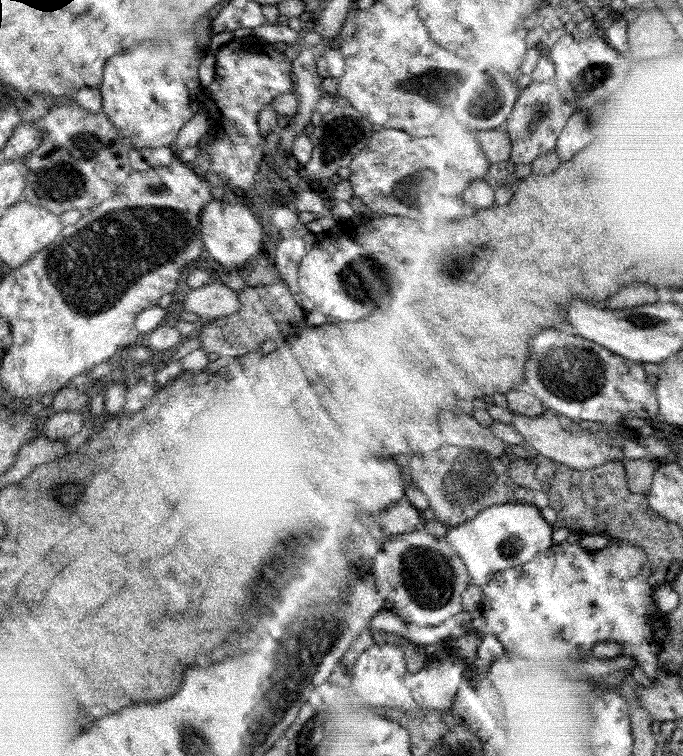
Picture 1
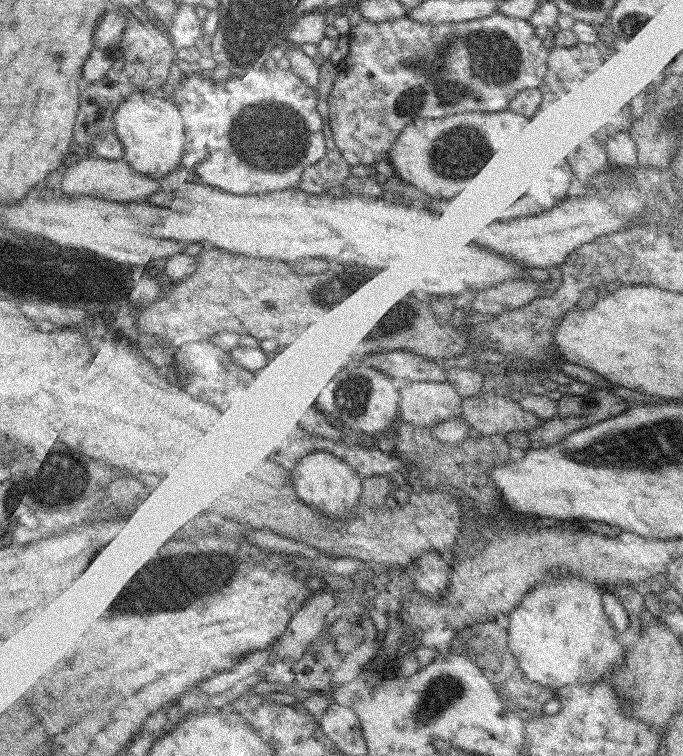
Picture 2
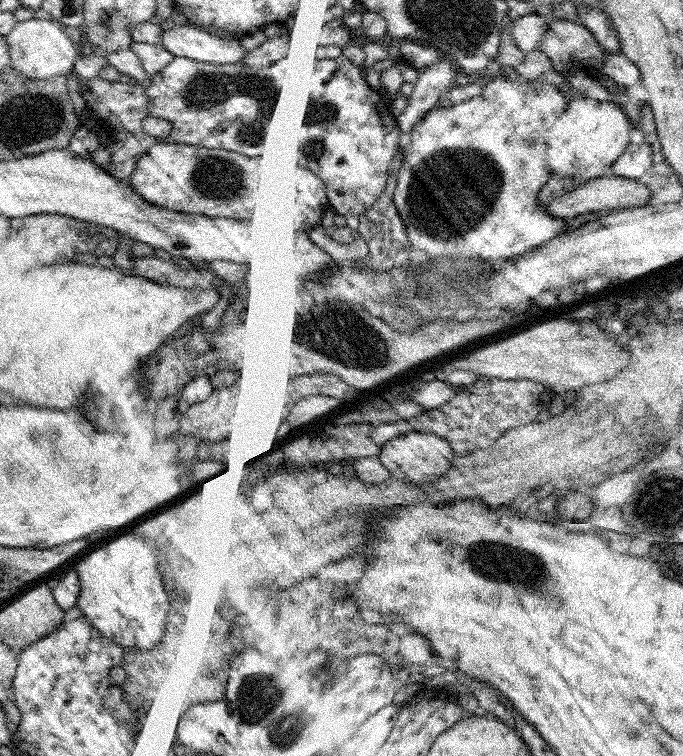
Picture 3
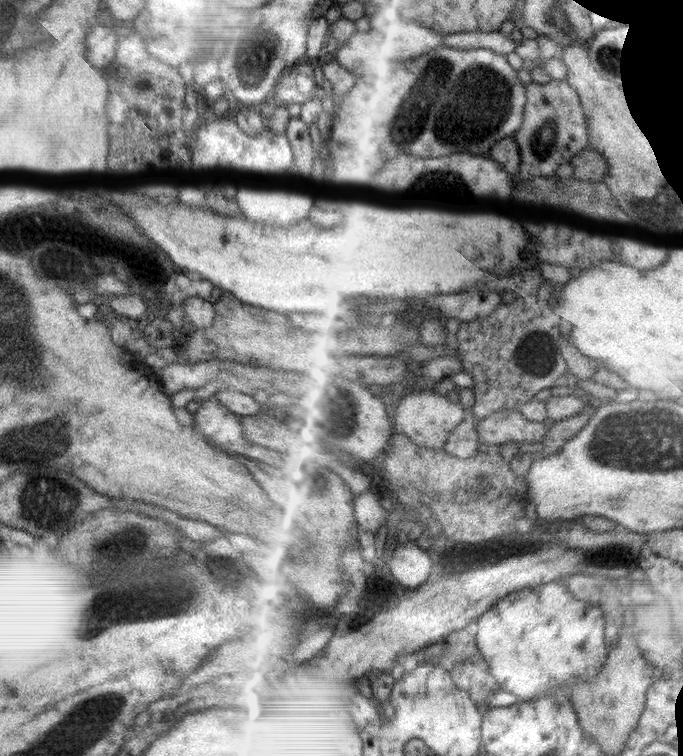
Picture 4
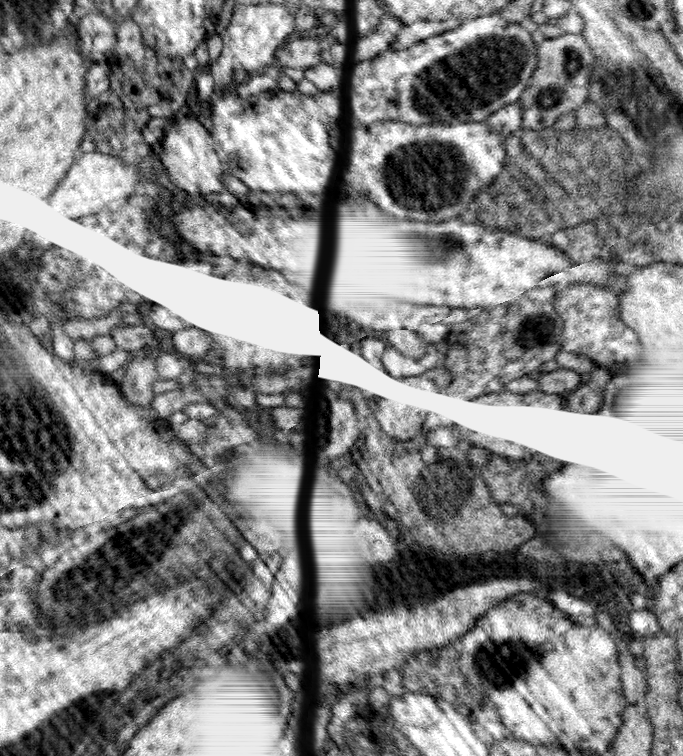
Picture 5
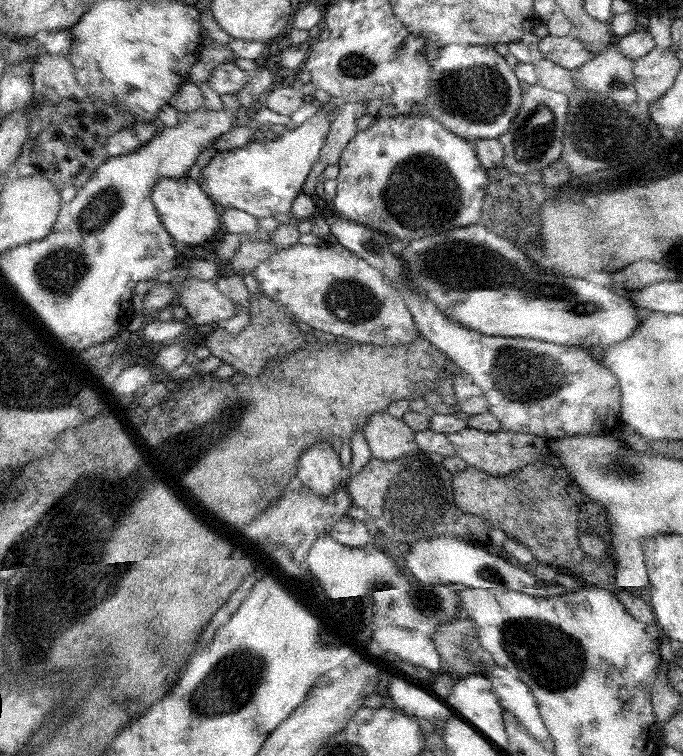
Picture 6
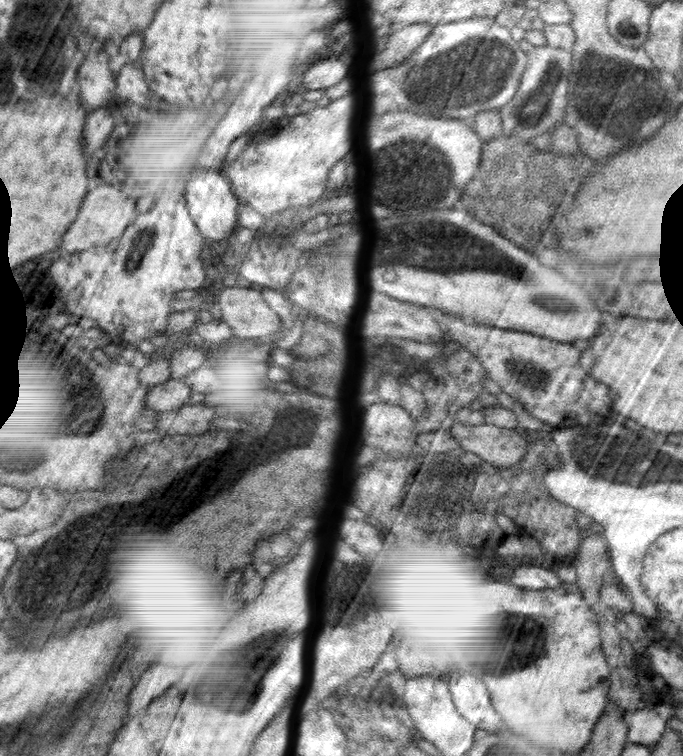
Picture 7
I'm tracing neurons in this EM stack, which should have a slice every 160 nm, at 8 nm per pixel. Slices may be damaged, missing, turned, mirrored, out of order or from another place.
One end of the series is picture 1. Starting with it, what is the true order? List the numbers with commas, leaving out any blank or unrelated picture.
1, 6, 7, 5, 4, 2, 3

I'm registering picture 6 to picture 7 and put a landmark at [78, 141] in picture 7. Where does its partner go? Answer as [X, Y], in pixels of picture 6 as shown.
[10, 125]

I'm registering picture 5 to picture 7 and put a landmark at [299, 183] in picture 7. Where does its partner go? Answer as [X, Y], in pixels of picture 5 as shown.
[301, 163]

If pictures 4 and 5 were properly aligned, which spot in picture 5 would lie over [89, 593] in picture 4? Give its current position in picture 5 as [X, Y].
[101, 598]

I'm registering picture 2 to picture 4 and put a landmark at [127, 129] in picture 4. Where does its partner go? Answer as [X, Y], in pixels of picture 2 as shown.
[90, 97]

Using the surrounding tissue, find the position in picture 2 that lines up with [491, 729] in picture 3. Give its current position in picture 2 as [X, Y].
[207, 734]

